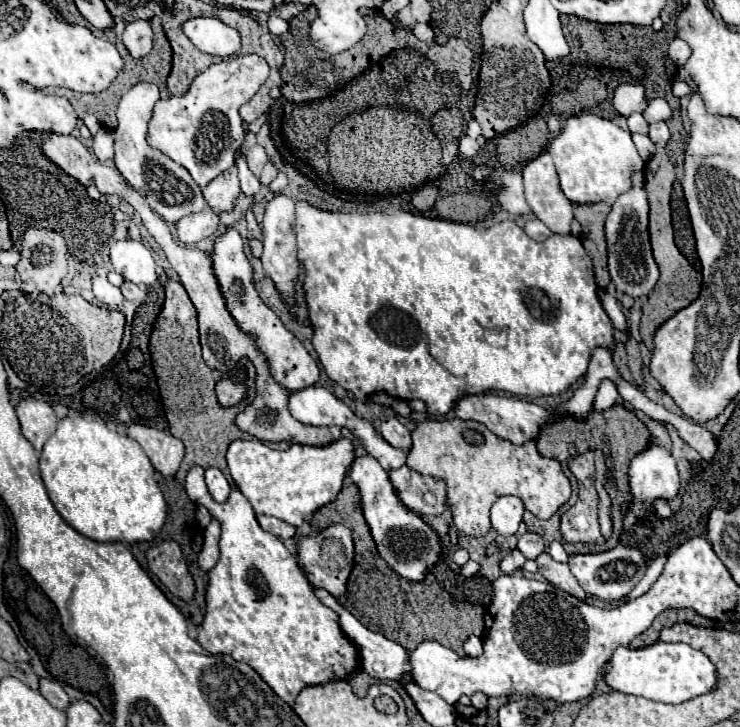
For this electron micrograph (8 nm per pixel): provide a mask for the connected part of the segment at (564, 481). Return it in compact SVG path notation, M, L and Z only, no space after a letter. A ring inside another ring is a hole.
M429 418L415 426L411 432L413 446L407 456L407 466L419 474L429 474L445 480L447 484L447 500L453 510L453 522L459 532L467 536L485 536L491 530L489 520L489 508L495 504L497 498L515 494L523 500L525 508L533 512L537 518L551 518L571 496L571 484L565 476L559 460L555 458L543 458L537 450L537 440L529 440L525 444L511 444L509 440L503 440L495 436L487 426L475 422L475 420L459 420L459 418Z

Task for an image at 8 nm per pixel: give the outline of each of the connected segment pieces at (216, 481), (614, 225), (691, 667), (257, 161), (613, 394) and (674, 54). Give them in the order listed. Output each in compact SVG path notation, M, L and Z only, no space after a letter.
M211 466L211 468L205 470L205 484L207 484L207 488L209 488L209 494L211 494L217 502L227 500L231 486L229 486L227 478L221 474L219 468Z
M643 170L631 172L631 188L615 200L605 222L605 232L607 232L607 252L609 252L609 274L617 290L633 298L649 294L659 280L659 268L653 258L651 238L649 238L649 200L647 200Z
M655 642L645 648L619 646L613 652L609 668L603 672L603 676L611 690L669 704L687 702L715 686L715 666L703 652L691 648L689 644Z
M255 144L247 150L247 162L249 162L249 168L253 170L255 176L261 174L265 162L267 162L267 154L265 154L265 148L261 144Z
M603 380L601 382L601 386L599 386L599 392L597 392L597 396L595 396L595 410L607 410L607 408L611 408L615 402L617 402L617 398L619 398L619 392L617 392L617 388L615 388L615 384L611 382L611 380Z
M675 38L675 40L669 44L669 56L671 56L671 60L673 60L677 66L683 66L683 64L687 62L687 58L691 56L691 48L689 48L683 40Z

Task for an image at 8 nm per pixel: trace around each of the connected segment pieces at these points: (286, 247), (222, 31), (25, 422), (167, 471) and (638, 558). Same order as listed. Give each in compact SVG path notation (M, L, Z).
M275 194L267 202L267 206L265 206L265 216L263 216L263 254L261 254L261 262L263 262L265 272L273 278L277 290L281 294L285 294L285 300L287 302L291 302L293 282L295 282L297 270L299 270L293 220L295 220L295 202L289 196Z
M191 18L183 24L183 34L205 54L233 56L241 48L241 36L235 28L225 26L221 20Z
M23 400L17 406L17 418L21 424L21 434L37 452L41 452L43 444L55 434L59 422L53 408L41 400Z
M135 422L127 426L127 436L141 444L157 472L161 472L163 476L175 476L185 452L179 438L171 436L169 432L161 432L157 428Z
M615 546L613 550L599 552L599 554L573 554L569 556L569 562L573 576L577 578L579 586L587 592L587 596L599 598L599 600L621 600L631 592L631 588L643 578L645 574L645 560L637 548L627 546Z

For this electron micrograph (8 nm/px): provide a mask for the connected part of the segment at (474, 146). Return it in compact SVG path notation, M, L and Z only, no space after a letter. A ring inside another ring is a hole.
M463 136L461 138L461 142L459 142L459 152L463 154L463 156L475 156L477 154L477 150L479 150L479 144L477 144L477 140L473 140L473 138L469 138L469 136Z

